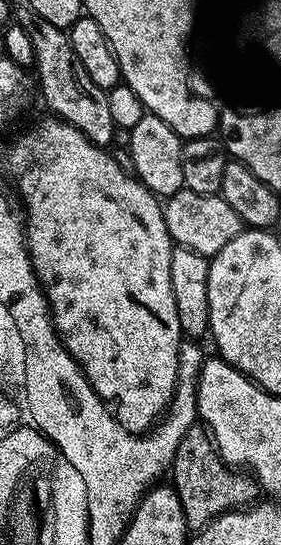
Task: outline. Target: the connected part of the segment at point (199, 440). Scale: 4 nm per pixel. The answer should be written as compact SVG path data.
M199 425L191 427L189 433L181 437L181 445L177 445L175 459L169 468L169 479L181 501L188 528L191 529L208 527L218 515L254 504L257 499L255 494L261 491L250 474L240 473L224 463L215 444L211 442L210 434Z

